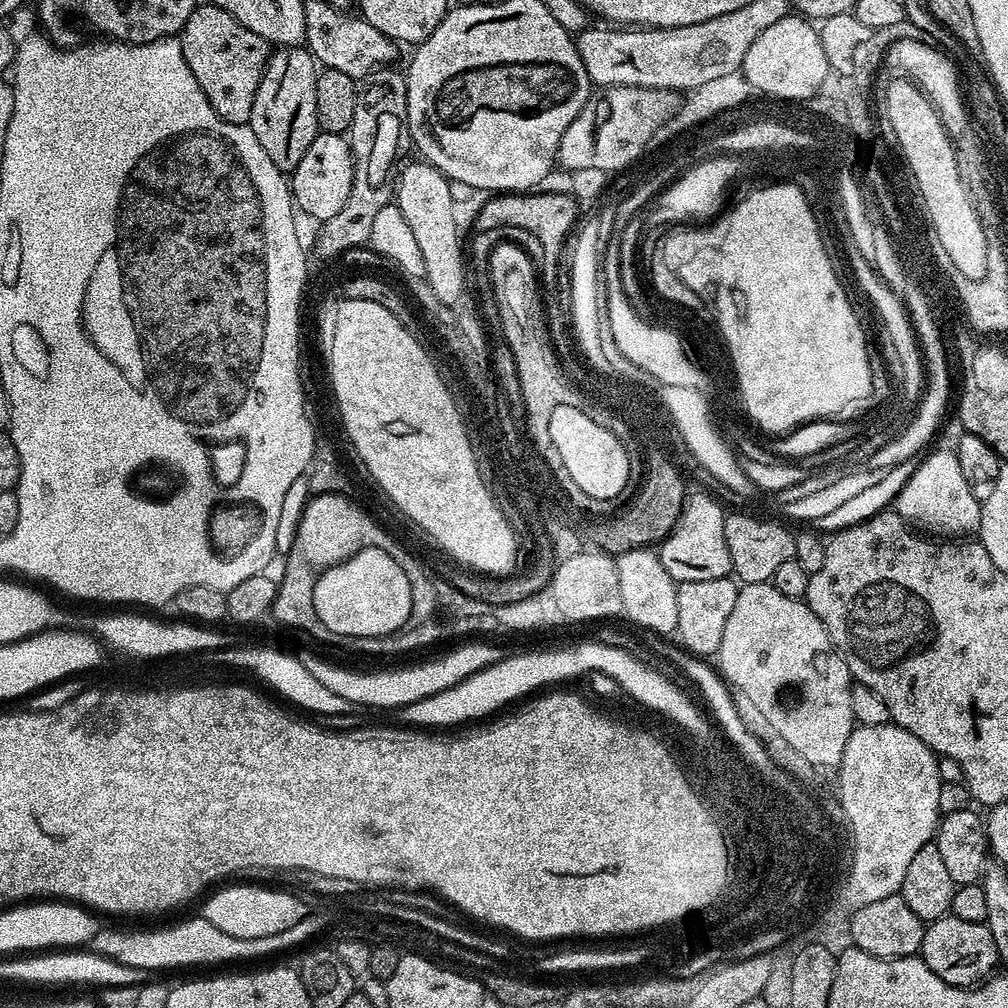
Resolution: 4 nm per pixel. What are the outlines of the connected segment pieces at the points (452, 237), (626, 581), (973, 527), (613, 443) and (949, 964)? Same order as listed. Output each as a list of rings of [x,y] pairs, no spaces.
[[[427,162],[419,163],[399,169],[394,200],[402,214],[406,214],[406,222],[410,222],[410,230],[414,230],[414,238],[422,249],[424,276],[433,294],[442,303],[456,306],[464,296],[464,252],[460,249],[460,232],[456,229],[452,184],[439,168]]]
[[[631,548],[615,557],[618,581],[622,590],[623,615],[629,616],[640,628],[649,628],[652,634],[672,634],[678,626],[678,594],[676,593],[677,581],[666,574],[666,566],[662,566],[659,555],[648,548]]]
[[[955,451],[931,452],[921,459],[913,476],[897,494],[895,511],[899,512],[901,520],[907,520],[909,525],[925,533],[940,538],[967,537],[979,529],[981,501],[974,498],[966,474],[962,474],[962,466],[958,466]]]
[[[556,406],[550,418],[552,442],[578,487],[595,500],[609,500],[622,492],[629,480],[627,449],[612,431],[594,422],[574,406]]]
[[[953,914],[931,921],[925,927],[918,955],[926,962],[926,966],[930,966],[930,970],[934,970],[934,974],[938,974],[938,978],[959,988],[979,985],[997,971],[998,965],[994,935],[988,925],[966,922]]]

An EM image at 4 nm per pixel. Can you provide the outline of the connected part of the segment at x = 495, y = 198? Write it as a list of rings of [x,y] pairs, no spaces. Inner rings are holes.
[[[532,190],[527,194],[492,194],[487,197],[488,201],[480,208],[476,216],[476,228],[480,232],[492,232],[501,225],[504,228],[521,228],[536,232],[543,241],[543,247],[547,251],[548,263],[554,263],[556,251],[559,251],[561,240],[578,224],[576,207],[578,201],[572,195],[561,190],[555,192],[540,192],[544,190]],[[500,212],[500,220],[496,215]]]

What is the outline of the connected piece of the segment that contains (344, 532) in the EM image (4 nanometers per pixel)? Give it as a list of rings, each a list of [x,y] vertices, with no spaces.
[[[313,495],[308,504],[304,507],[304,513],[300,519],[298,530],[294,534],[294,546],[283,557],[284,577],[279,577],[276,585],[277,594],[271,606],[270,616],[280,624],[285,624],[288,628],[297,628],[300,632],[309,632],[316,640],[329,639],[330,634],[326,626],[318,618],[314,610],[314,586],[318,577],[328,568],[340,564],[346,558],[350,558],[355,552],[360,552],[363,548],[380,548],[380,540],[384,542],[395,542],[396,540],[386,540],[384,533],[387,527],[376,525],[358,505],[347,495]]]

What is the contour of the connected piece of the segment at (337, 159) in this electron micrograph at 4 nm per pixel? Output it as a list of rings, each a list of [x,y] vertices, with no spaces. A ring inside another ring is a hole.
[[[320,132],[314,142],[310,142],[310,150],[302,154],[302,162],[290,174],[292,198],[297,209],[300,208],[316,222],[334,218],[342,206],[346,206],[346,198],[350,198],[352,185],[352,149],[349,141],[339,132]]]

